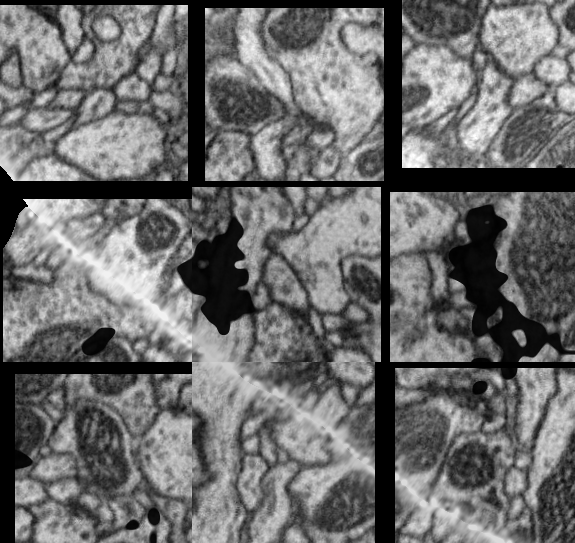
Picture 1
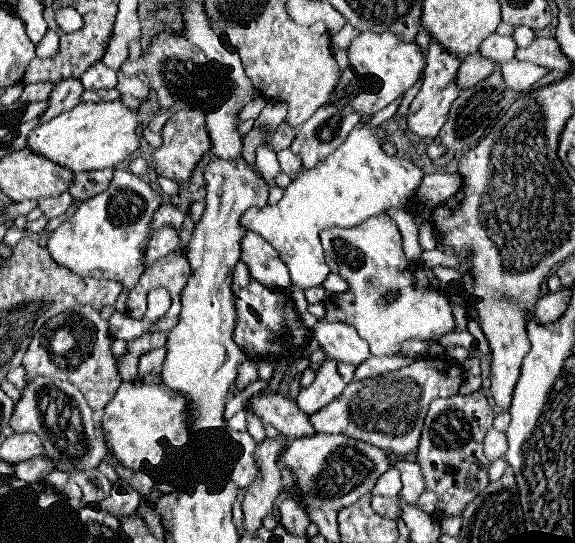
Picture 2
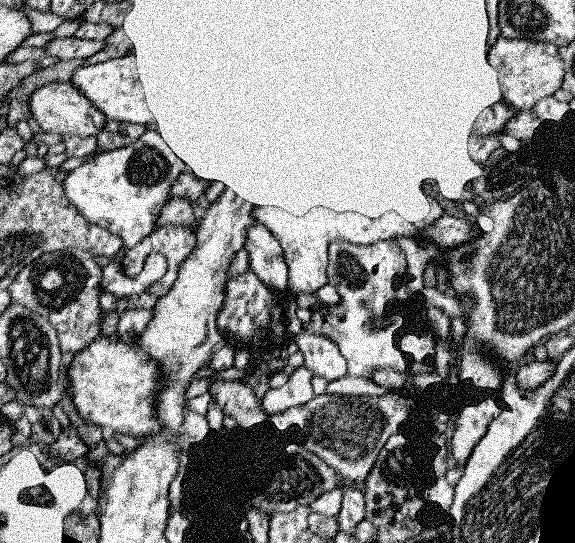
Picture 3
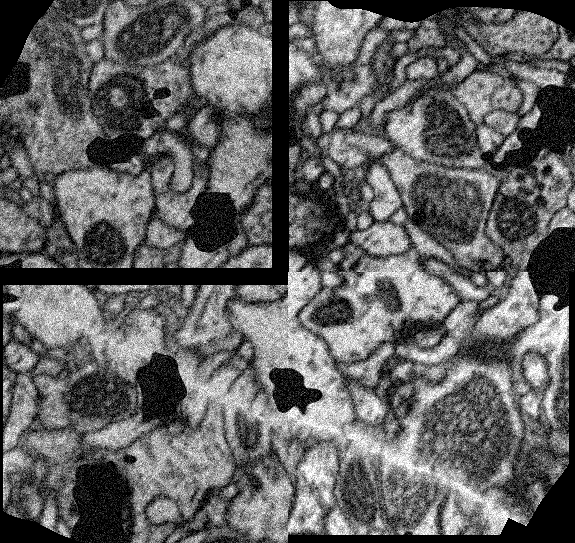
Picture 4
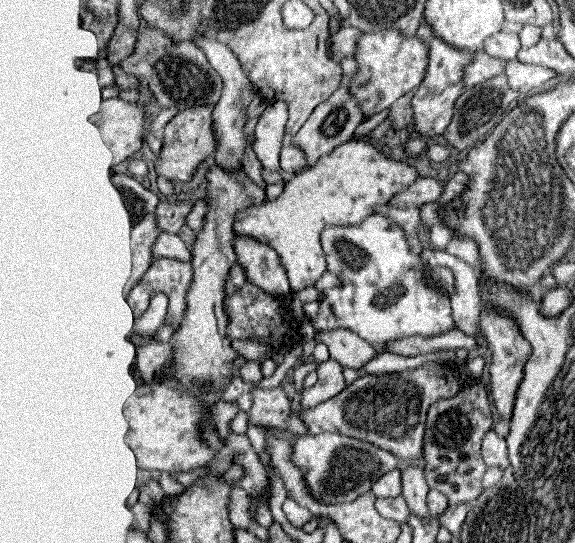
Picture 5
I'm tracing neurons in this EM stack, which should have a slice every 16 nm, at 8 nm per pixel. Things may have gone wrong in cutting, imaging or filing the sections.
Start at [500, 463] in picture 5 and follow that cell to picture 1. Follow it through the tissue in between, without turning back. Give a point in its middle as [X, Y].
[516, 483]

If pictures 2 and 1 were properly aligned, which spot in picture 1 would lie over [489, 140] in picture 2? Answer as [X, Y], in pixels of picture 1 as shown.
[538, 161]

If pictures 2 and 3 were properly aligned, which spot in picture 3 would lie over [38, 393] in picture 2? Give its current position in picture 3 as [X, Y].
[15, 322]

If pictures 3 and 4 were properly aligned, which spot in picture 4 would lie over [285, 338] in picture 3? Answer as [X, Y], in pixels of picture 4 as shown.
[341, 227]

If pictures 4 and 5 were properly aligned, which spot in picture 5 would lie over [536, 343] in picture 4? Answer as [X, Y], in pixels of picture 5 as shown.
[541, 327]

